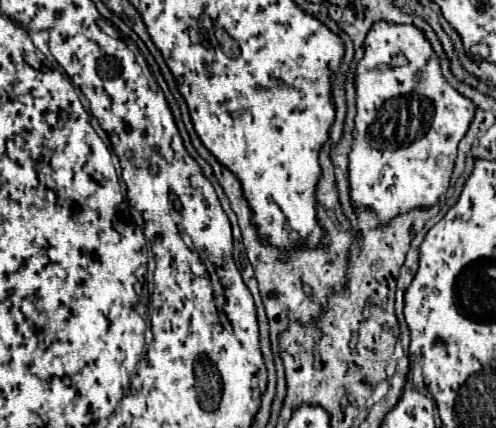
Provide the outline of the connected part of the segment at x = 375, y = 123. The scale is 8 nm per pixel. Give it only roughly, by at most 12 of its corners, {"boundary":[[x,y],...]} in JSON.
{"boundary":[[416,25],[356,69],[350,195],[438,203],[476,105]]}

